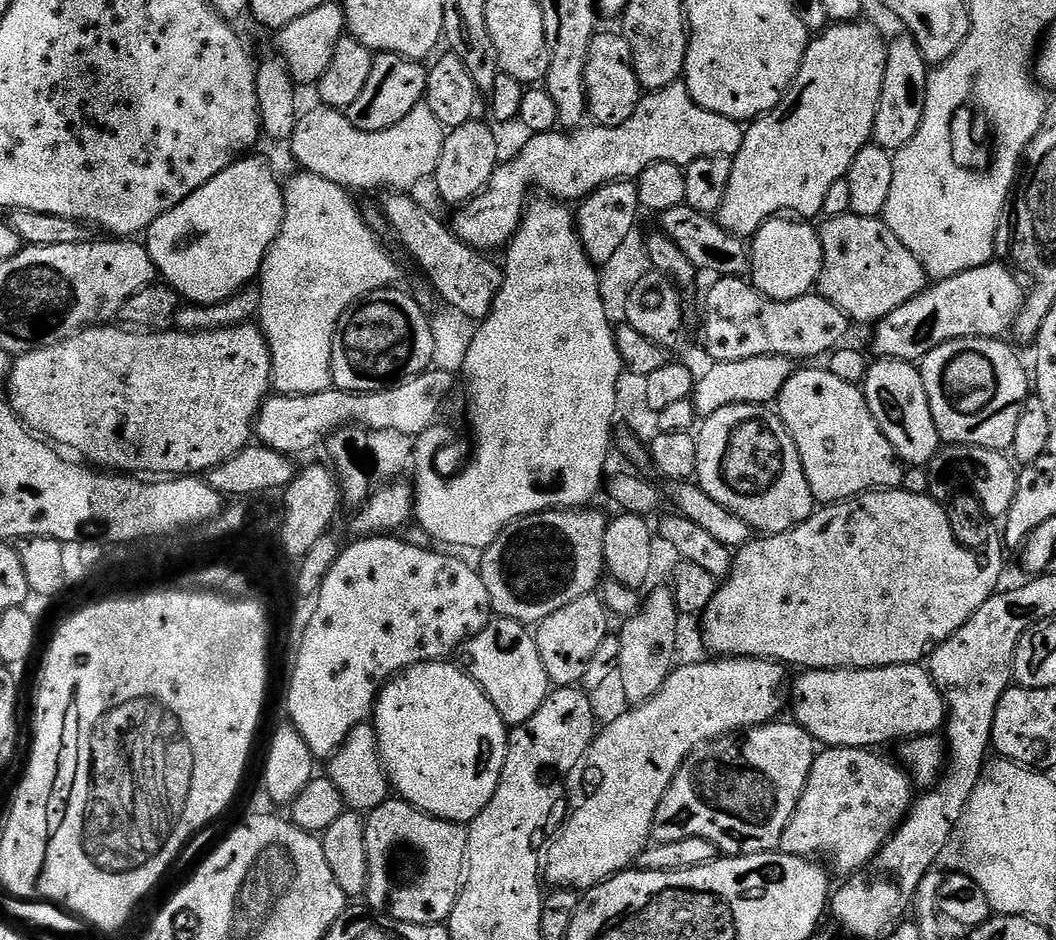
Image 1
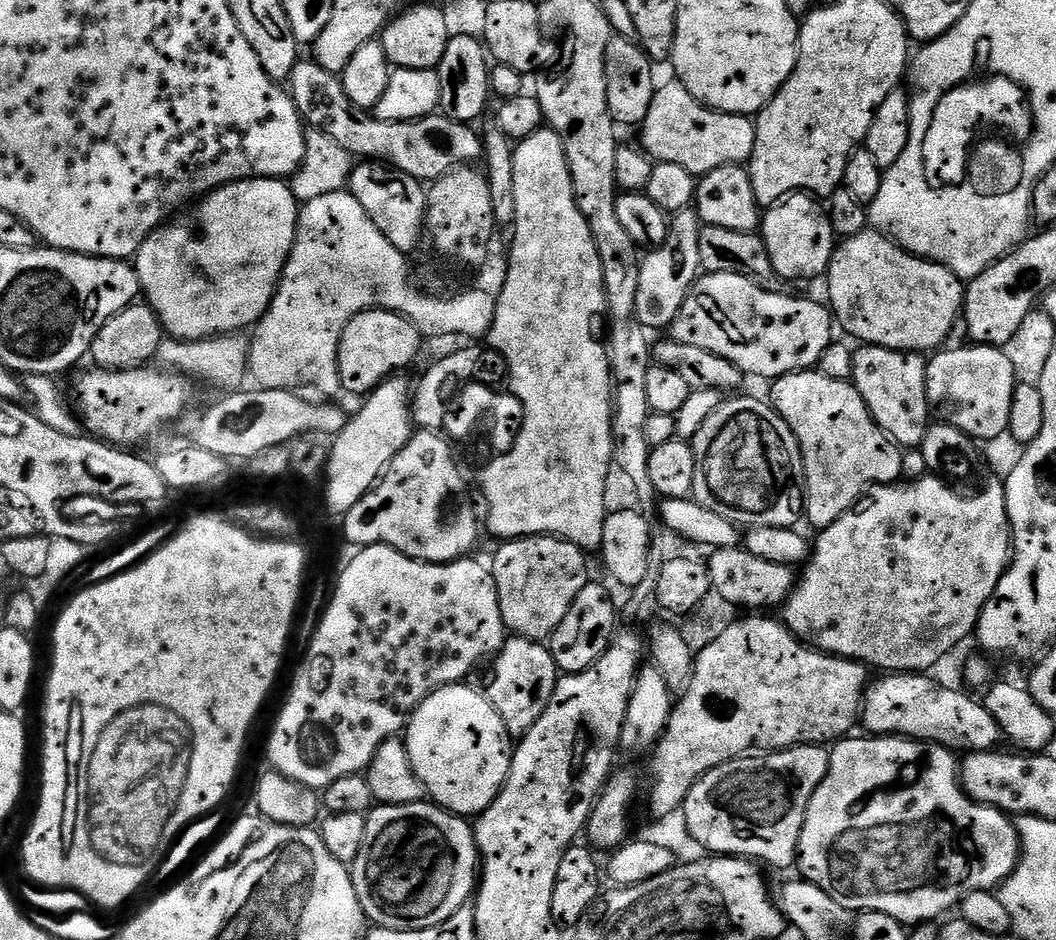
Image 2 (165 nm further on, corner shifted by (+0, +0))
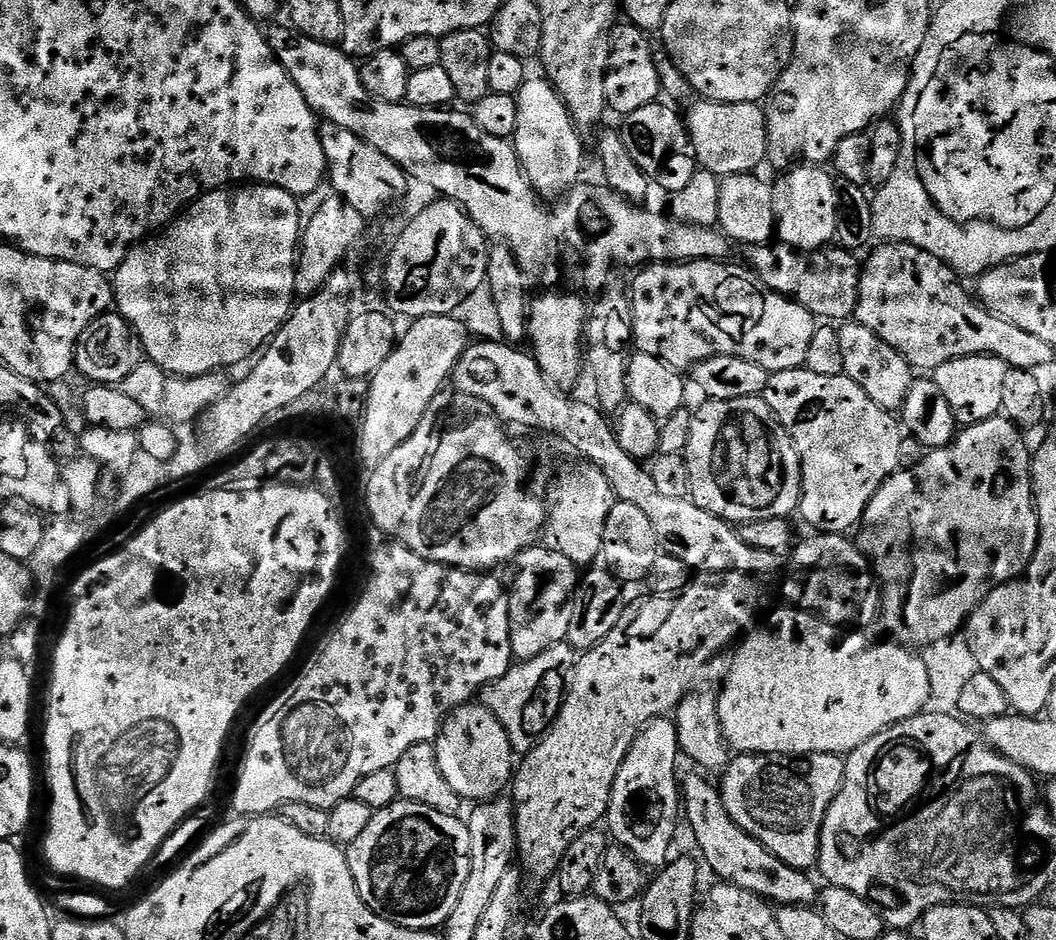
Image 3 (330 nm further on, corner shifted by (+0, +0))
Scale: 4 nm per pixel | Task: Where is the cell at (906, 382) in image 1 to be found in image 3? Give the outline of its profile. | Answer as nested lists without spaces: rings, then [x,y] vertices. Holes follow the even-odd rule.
[[[844,322],[839,325],[838,331],[844,375],[858,382],[858,386],[862,386],[868,397],[882,406],[882,410],[899,413],[914,381],[912,365],[906,362],[906,358],[902,358],[902,354],[898,354],[898,350],[894,350],[894,346],[886,346],[886,342],[882,342],[874,330],[866,330],[866,326]]]

